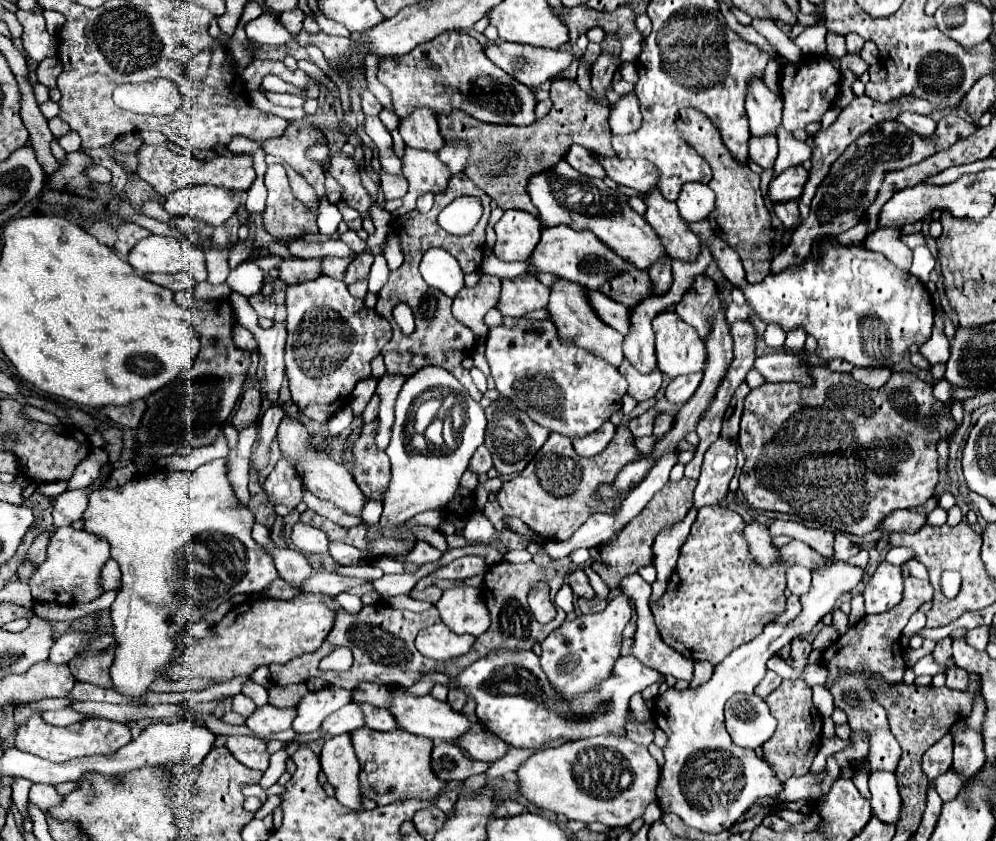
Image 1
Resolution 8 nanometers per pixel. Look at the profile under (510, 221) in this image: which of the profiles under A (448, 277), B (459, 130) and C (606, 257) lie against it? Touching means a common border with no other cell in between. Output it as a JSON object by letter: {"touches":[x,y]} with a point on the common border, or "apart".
{"A":"apart","B":{"touches":[522,210]},"C":{"touches":[536,244]}}

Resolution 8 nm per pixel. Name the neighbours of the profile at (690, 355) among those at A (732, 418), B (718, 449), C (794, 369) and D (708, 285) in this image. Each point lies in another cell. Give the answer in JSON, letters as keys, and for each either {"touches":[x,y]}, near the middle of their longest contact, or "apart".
{"A":"apart","B":"apart","C":"apart","D":{"touches":[688,324]}}

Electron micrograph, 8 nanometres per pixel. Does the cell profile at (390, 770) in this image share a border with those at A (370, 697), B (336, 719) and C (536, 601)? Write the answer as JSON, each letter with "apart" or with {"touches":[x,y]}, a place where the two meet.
{"A":"apart","B":{"touches":[357,728]},"C":"apart"}

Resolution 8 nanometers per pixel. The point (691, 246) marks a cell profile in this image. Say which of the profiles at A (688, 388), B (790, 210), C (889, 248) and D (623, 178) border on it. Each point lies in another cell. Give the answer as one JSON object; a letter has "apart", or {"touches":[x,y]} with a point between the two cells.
{"A":"apart","B":"apart","C":"apart","D":{"touches":[648,191]}}

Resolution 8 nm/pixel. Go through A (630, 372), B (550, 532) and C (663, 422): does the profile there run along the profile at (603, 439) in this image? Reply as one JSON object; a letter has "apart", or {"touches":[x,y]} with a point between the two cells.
{"A":"apart","B":{"touches":[595,454]},"C":"apart"}

